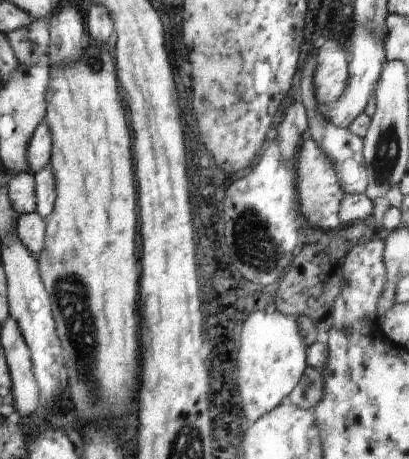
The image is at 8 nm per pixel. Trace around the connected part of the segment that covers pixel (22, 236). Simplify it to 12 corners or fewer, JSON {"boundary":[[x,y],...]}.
{"boundary":[[19,215],[16,235],[35,258],[45,248],[47,222]]}

